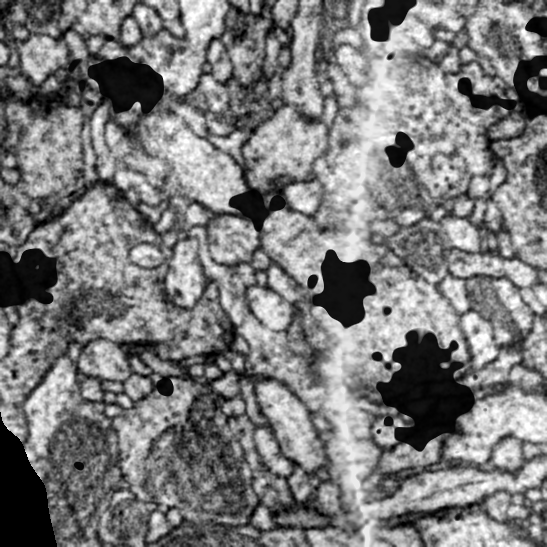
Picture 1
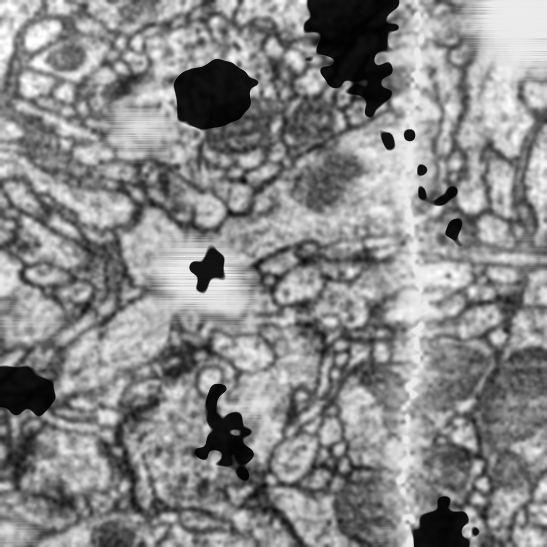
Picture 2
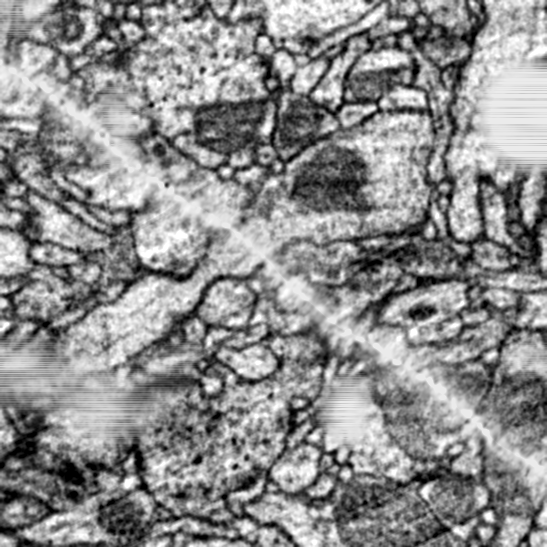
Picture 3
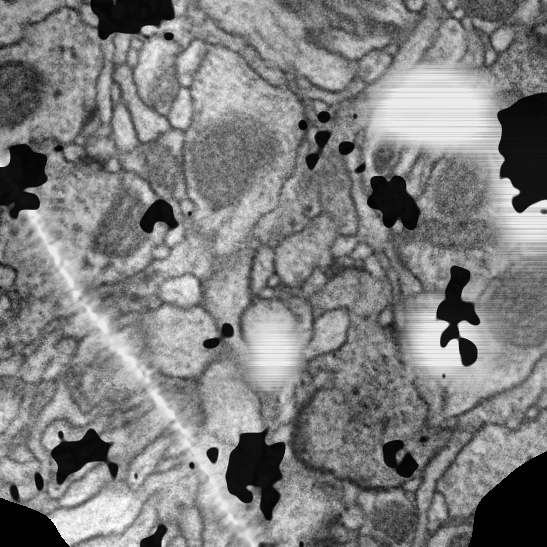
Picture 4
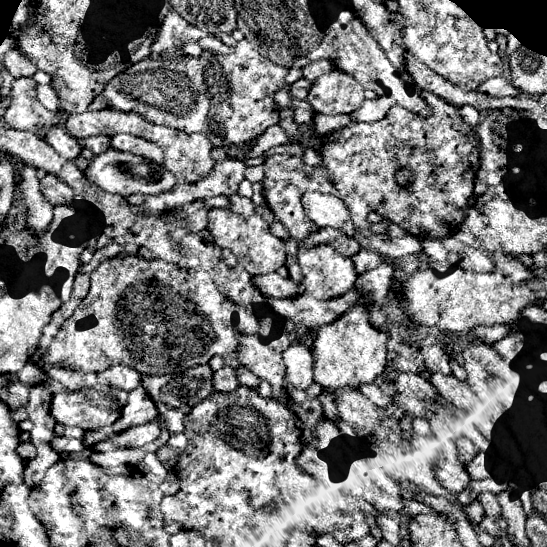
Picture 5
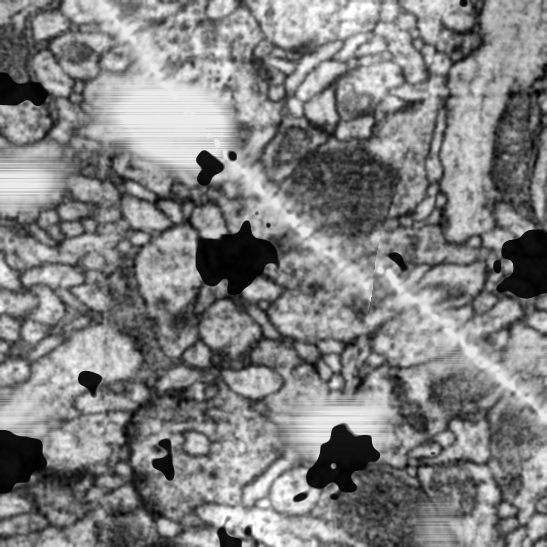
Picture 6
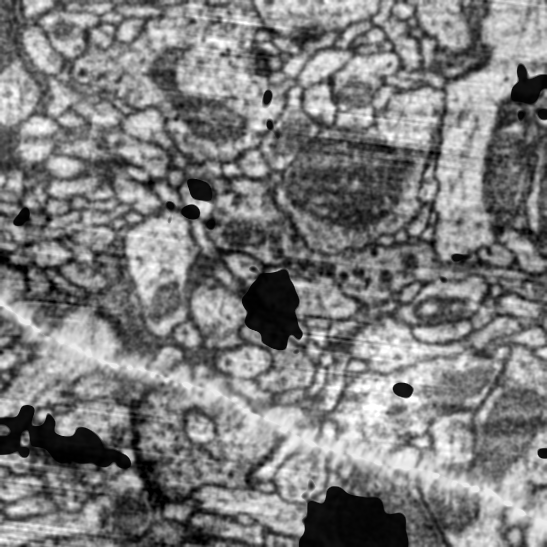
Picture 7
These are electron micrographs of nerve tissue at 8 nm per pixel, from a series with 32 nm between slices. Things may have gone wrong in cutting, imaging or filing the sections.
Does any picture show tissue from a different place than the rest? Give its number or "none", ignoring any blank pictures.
none

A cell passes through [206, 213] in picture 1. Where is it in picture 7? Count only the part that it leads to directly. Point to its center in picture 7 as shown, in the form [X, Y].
[186, 335]

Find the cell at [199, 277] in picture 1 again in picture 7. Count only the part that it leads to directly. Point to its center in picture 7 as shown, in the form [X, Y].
[248, 360]

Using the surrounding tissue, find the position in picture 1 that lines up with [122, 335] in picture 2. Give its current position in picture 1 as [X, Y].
[189, 154]

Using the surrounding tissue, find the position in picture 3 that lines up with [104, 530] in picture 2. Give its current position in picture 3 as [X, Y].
[113, 508]

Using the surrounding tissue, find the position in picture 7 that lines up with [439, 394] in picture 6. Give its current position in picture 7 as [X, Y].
[422, 398]

